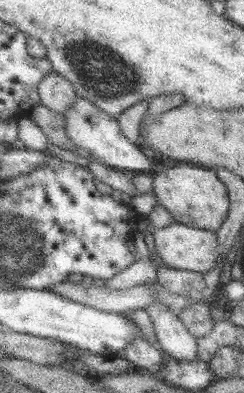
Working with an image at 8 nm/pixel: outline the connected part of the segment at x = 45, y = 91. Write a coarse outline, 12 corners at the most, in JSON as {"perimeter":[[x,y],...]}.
{"perimeter":[[55,68],[38,89],[41,105],[67,114],[79,100],[74,84]]}

